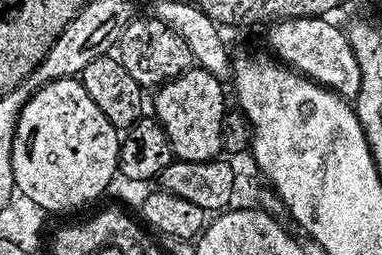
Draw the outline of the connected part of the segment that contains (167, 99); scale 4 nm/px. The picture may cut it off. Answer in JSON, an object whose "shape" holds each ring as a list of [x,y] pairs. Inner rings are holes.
{"shape":[[[199,67],[187,69],[173,81],[166,81],[155,90],[154,116],[170,139],[173,154],[182,161],[210,161],[222,153],[220,124],[226,112],[224,97],[220,94],[222,82]]]}

